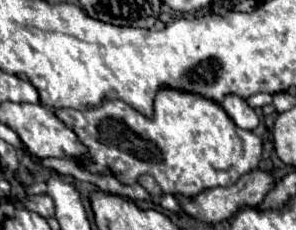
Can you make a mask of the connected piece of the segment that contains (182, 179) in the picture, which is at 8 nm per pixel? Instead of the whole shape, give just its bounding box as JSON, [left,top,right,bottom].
[54,86,262,196]

